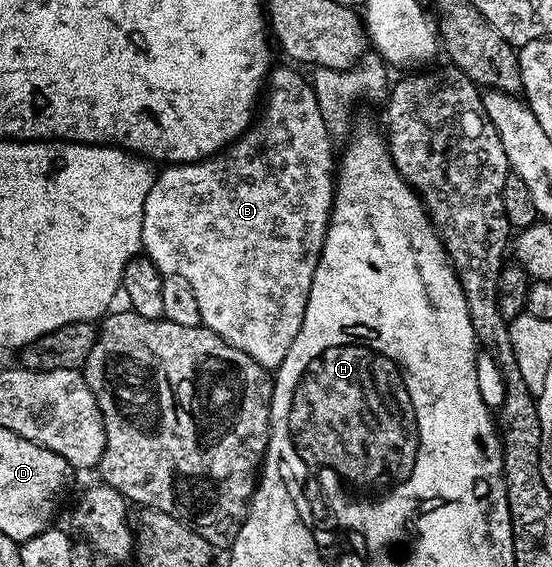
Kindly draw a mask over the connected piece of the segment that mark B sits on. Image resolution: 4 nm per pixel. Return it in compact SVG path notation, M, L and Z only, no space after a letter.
M275 65L268 75L264 87L264 101L260 113L255 117L251 127L241 134L235 142L231 142L225 150L204 158L200 162L184 162L170 164L165 167L163 174L155 177L152 188L144 200L144 216L142 217L142 250L145 257L152 259L162 275L174 275L182 278L190 287L199 308L201 325L216 332L232 348L240 348L256 360L265 370L277 371L279 364L288 356L288 348L292 348L292 340L296 340L296 332L300 332L300 324L304 320L304 308L308 304L308 292L312 288L312 276L316 272L316 264L322 255L326 229L330 223L330 209L334 207L334 184L336 181L336 158L330 155L332 141L324 119L320 116L316 92L311 83L293 65Z

